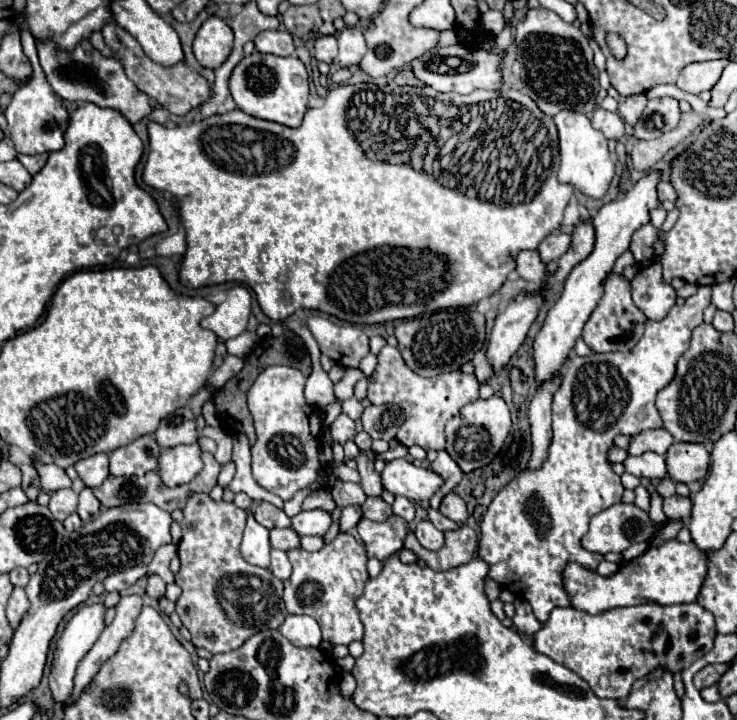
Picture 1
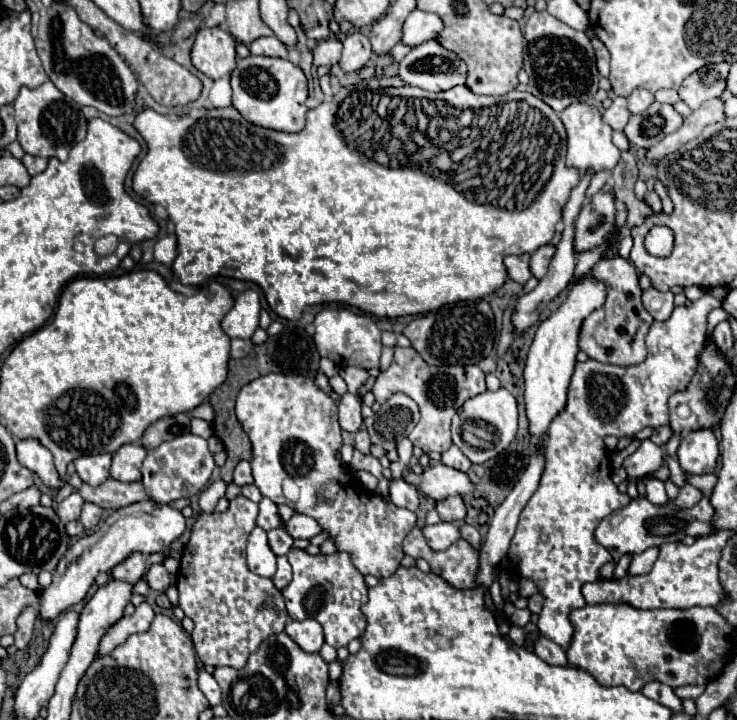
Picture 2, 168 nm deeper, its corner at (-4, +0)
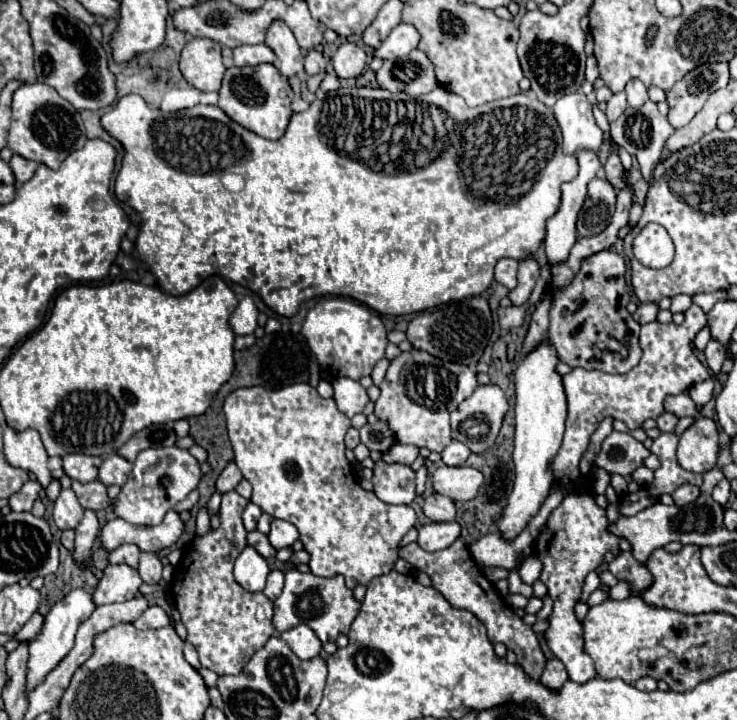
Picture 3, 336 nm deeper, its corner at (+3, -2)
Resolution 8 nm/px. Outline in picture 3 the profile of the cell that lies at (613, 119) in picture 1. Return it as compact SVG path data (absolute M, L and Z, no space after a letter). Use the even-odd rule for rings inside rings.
M624 92L614 94L614 96L608 100L608 108L606 108L606 118L608 118L608 122L614 122L626 108L628 108L628 104L626 104L626 94L624 94Z

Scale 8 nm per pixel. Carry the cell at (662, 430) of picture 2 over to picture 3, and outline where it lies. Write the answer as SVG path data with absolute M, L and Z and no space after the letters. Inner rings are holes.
M664 412L664 414L658 418L658 430L660 430L660 432L674 432L676 422L678 422L678 418L676 418L674 414Z

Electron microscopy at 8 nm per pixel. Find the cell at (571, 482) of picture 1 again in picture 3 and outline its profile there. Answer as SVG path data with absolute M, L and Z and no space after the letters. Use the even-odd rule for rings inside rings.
M692 304L686 310L686 320L680 326L674 322L650 322L642 326L640 340L644 354L640 364L630 372L622 376L612 376L600 370L574 368L572 372L562 376L562 384L568 398L568 418L562 446L552 462L552 490L562 490L564 498L560 506L552 510L550 518L544 524L544 530L538 534L536 554L544 566L540 580L546 584L548 596L554 602L544 638L552 654L564 662L568 676L574 682L586 682L588 678L596 676L592 658L588 658L588 654L584 654L582 650L582 626L574 616L574 604L582 594L584 576L602 564L604 554L608 550L612 550L614 554L620 552L618 536L612 536L606 530L610 524L606 518L606 510L596 504L594 492L590 490L588 481L579 471L580 460L588 450L590 436L604 418L624 418L624 424L630 430L636 430L644 424L644 420L656 420L664 412L662 404L666 396L682 394L690 386L710 378L708 370L694 356L694 336L700 332L702 326L706 326L706 314L700 306Z

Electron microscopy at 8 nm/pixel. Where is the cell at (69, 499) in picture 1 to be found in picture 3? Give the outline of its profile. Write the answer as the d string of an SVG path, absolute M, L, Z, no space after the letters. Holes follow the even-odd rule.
M62 490L58 500L54 502L54 512L52 518L60 530L66 528L76 528L80 518L84 514L84 508L78 504L78 498L72 490Z

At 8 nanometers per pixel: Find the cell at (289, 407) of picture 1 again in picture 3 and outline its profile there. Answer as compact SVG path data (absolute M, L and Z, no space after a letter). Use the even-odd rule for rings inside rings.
M290 384L290 386L284 386L280 390L268 390L268 388L262 388L262 386L250 386L250 388L238 388L234 392L228 394L226 402L224 402L224 416L226 416L226 424L228 424L228 436L230 436L230 442L232 442L232 448L234 448L234 462L236 466L240 468L242 476L252 484L252 502L258 504L266 514L274 516L274 518L282 518L282 520L288 520L292 522L298 532L300 532L300 540L304 544L304 548L310 552L310 570L312 574L316 576L334 576L334 574L342 574L346 576L346 586L348 588L354 588L356 584L368 584L372 578L376 576L384 576L388 574L392 568L394 568L394 562L398 560L398 546L400 546L400 540L404 538L404 534L416 524L416 514L410 506L390 506L390 504L384 504L382 500L378 500L378 496L374 492L366 492L358 486L356 482L356 476L354 476L354 470L350 468L350 462L346 460L344 456L344 434L346 430L350 428L350 420L344 418L344 414L340 414L336 410L336 404L334 400L324 400L320 398L320 394L316 392L314 386L310 384Z

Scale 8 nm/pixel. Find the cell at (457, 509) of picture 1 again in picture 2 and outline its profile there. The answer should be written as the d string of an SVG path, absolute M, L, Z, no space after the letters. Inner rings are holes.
M449 496L445 500L439 500L435 510L439 512L439 518L443 522L461 522L465 518L465 504L461 496Z

